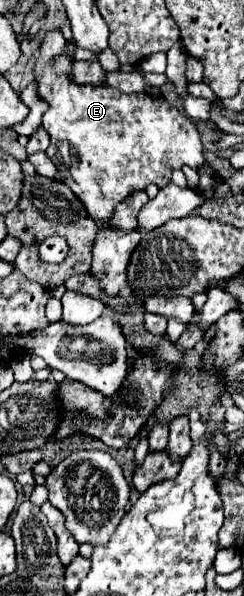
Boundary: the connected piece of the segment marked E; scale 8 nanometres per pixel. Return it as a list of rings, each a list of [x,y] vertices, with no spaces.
[[[61,29],[47,31],[45,37],[43,37],[43,43],[41,43],[41,47],[39,47],[39,57],[37,57],[35,67],[33,67],[33,79],[37,81],[37,95],[39,95],[39,99],[43,99],[45,103],[49,103],[49,109],[47,109],[45,115],[43,115],[43,129],[49,133],[51,145],[49,145],[49,149],[47,149],[45,153],[53,159],[53,163],[55,163],[55,167],[57,167],[57,173],[59,173],[59,181],[63,181],[67,187],[71,187],[71,191],[73,191],[73,193],[77,195],[77,199],[83,203],[87,215],[101,225],[101,229],[97,231],[97,237],[95,237],[95,241],[93,241],[93,271],[95,271],[95,275],[99,275],[99,283],[103,283],[103,289],[107,289],[109,295],[117,295],[119,289],[127,285],[127,259],[131,257],[131,251],[133,251],[135,245],[139,243],[141,233],[139,233],[139,231],[123,233],[123,231],[119,231],[119,229],[113,229],[113,227],[109,225],[109,221],[111,221],[111,217],[113,217],[115,207],[117,207],[121,201],[129,199],[135,191],[145,191],[147,185],[151,185],[151,183],[157,185],[159,189],[167,187],[167,185],[171,183],[171,171],[173,171],[173,169],[181,169],[183,165],[189,165],[191,169],[197,171],[197,169],[205,163],[203,145],[201,145],[199,131],[197,131],[197,127],[193,125],[193,121],[191,121],[189,117],[185,117],[179,109],[175,109],[173,105],[169,105],[163,97],[159,97],[159,95],[157,95],[157,97],[151,97],[151,95],[125,95],[125,93],[119,93],[119,91],[113,89],[113,87],[77,85],[77,83],[73,83],[73,79],[71,79],[71,65],[73,65],[73,59],[71,59],[69,53],[67,53],[67,41],[65,41],[65,37],[61,35]]]

